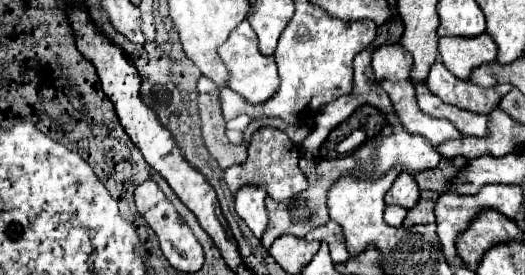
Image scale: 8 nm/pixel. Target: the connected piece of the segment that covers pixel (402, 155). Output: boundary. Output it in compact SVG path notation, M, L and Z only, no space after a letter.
M397 131L395 135L381 139L381 143L377 145L373 175L383 175L395 163L403 163L403 171L413 175L437 167L439 159L441 155L435 151L433 145L429 145L429 141L407 131Z

